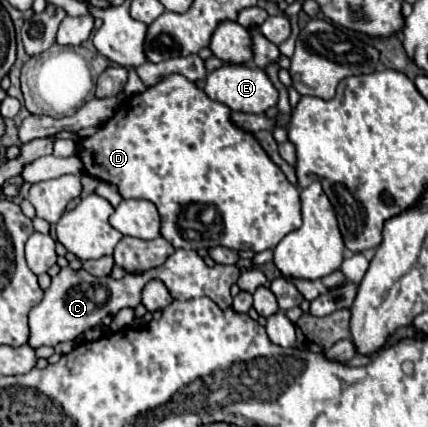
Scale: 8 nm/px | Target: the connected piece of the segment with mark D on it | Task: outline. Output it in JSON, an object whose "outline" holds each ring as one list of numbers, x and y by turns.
{"outline":[[171,73,125,101,95,135,79,141,83,173,115,185,123,199,147,199,161,215,161,235,175,249,229,247,235,251,275,249,277,241,301,227,299,189,271,161,253,133,231,121,231,109,213,101,181,73]]}

